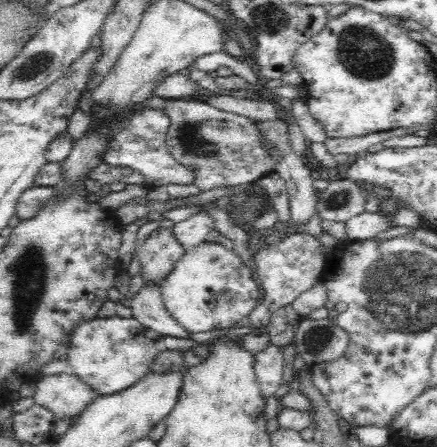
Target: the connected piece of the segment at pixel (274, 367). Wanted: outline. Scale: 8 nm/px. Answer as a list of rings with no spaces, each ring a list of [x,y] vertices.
[[[270,344],[264,352],[254,354],[254,370],[264,400],[276,397],[276,390],[282,383],[283,355],[281,348]]]

